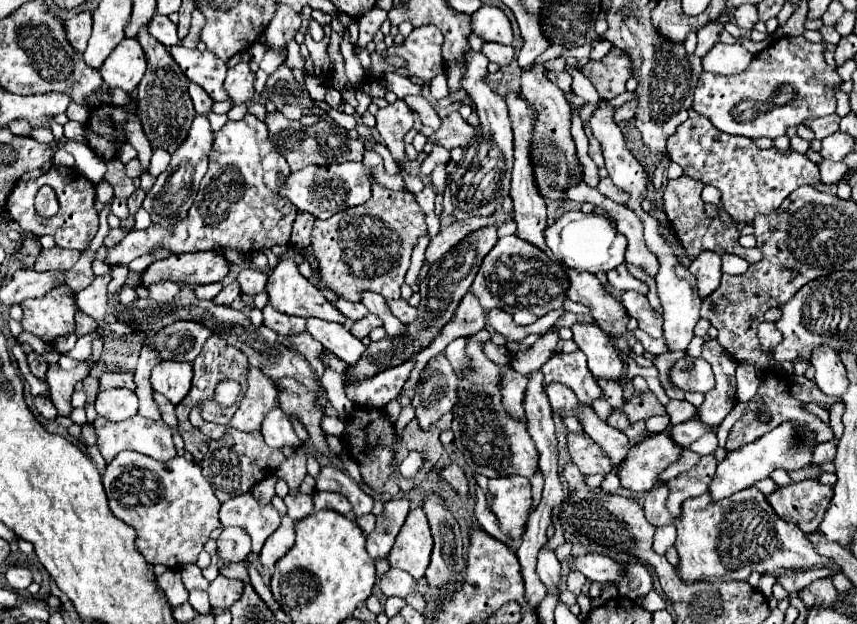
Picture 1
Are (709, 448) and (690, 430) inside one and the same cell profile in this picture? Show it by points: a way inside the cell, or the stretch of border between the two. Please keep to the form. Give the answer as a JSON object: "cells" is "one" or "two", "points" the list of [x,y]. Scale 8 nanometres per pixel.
{"cells":"two","points":[[689,448],[689,445],[691,445],[691,443],[694,443],[695,441],[697,441],[697,439],[700,439],[703,435],[713,433],[717,434]]}

